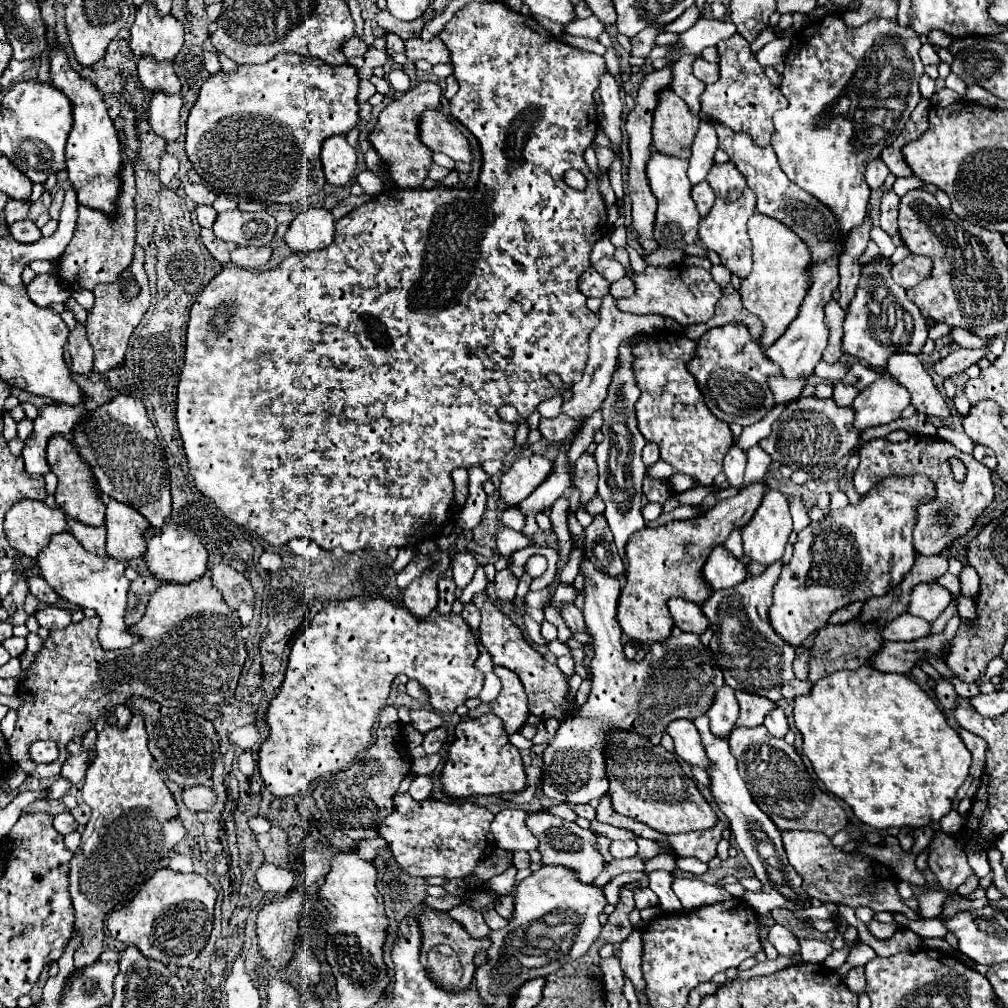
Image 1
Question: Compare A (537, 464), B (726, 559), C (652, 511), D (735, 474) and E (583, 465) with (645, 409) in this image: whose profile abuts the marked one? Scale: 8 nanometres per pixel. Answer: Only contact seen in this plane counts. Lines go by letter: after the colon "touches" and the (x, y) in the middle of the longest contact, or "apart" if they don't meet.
A: apart
B: apart
C: apart
D: touches (724, 457)
E: apart

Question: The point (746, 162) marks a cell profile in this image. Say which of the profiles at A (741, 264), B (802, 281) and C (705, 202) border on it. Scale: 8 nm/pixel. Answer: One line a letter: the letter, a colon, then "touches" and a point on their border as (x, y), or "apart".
A: touches (746, 182)
B: touches (791, 229)
C: apart

